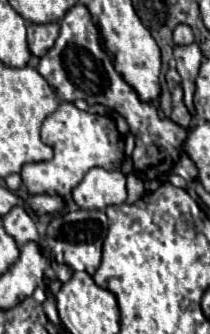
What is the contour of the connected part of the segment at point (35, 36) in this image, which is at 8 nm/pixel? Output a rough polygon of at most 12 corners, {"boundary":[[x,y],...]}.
{"boundary":[[27,23],[27,43],[43,57],[59,37],[57,23]]}

